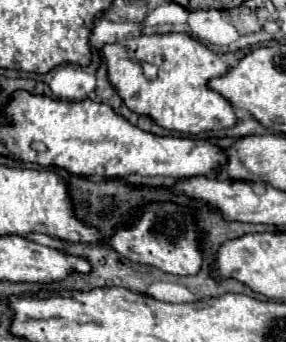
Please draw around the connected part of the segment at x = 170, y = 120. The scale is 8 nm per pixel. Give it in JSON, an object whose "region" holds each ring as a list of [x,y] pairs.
{"region":[[[140,34],[102,46],[102,54],[108,64],[108,80],[124,104],[132,112],[152,118],[158,126],[200,134],[236,124],[232,106],[220,94],[206,88],[210,78],[222,76],[230,66],[188,34]]]}

